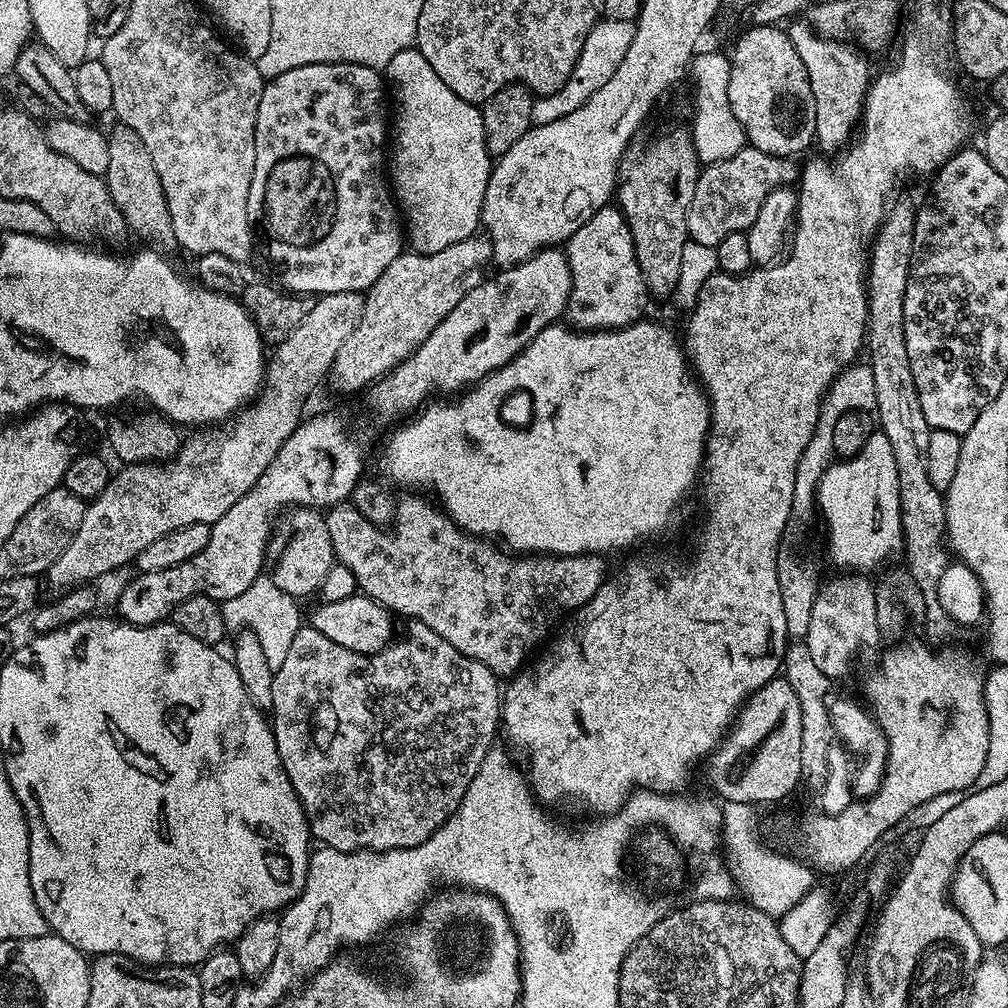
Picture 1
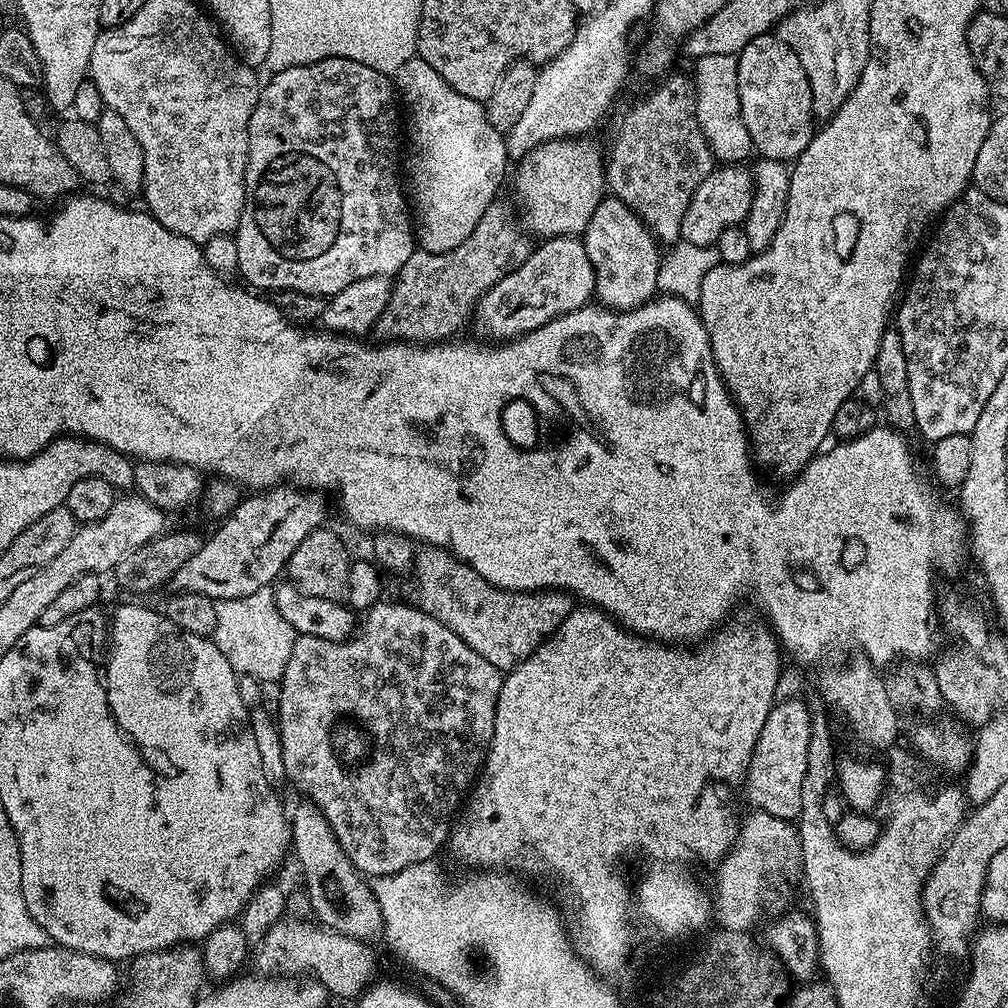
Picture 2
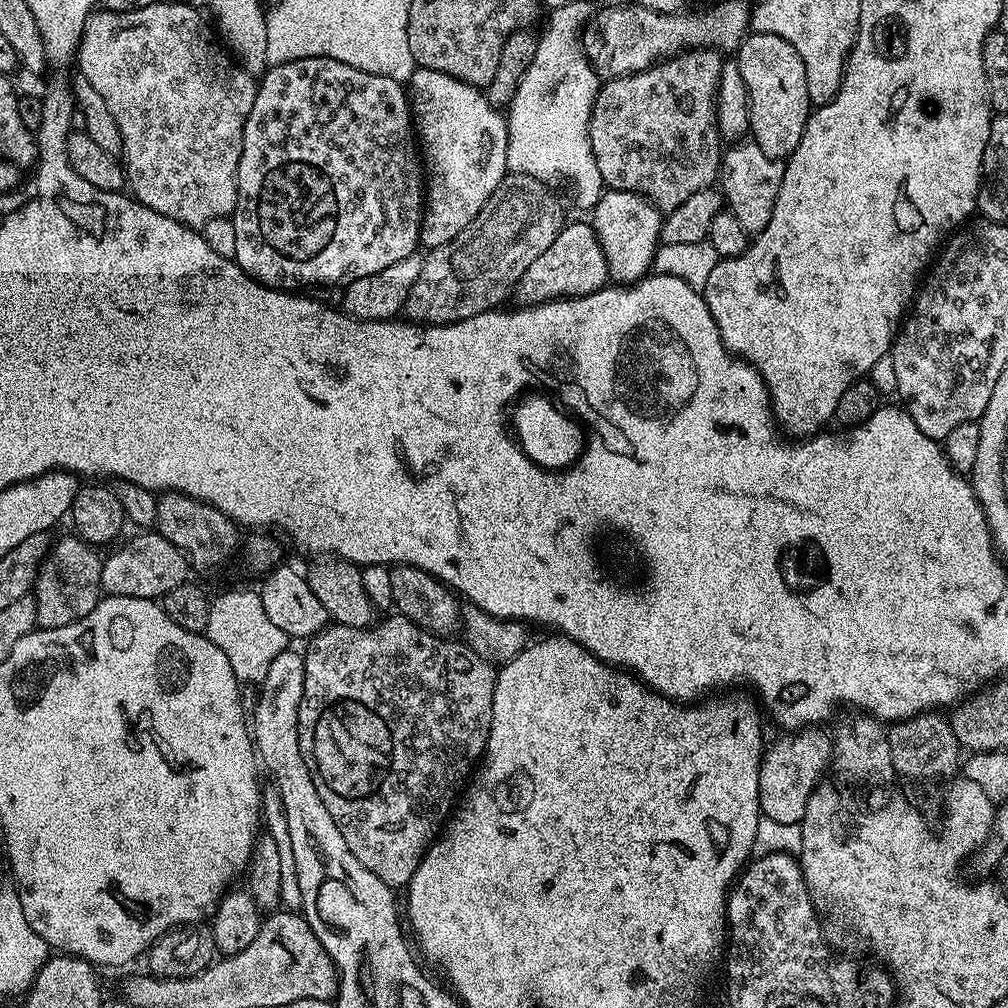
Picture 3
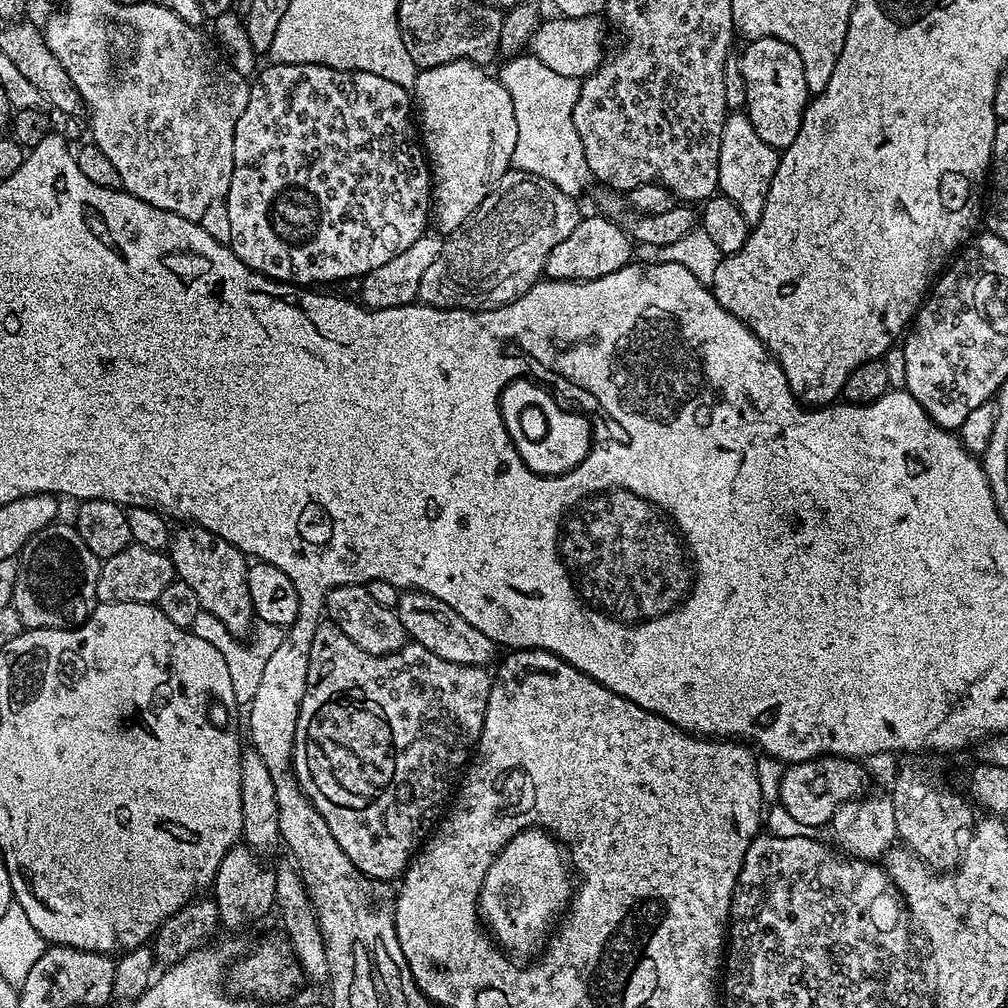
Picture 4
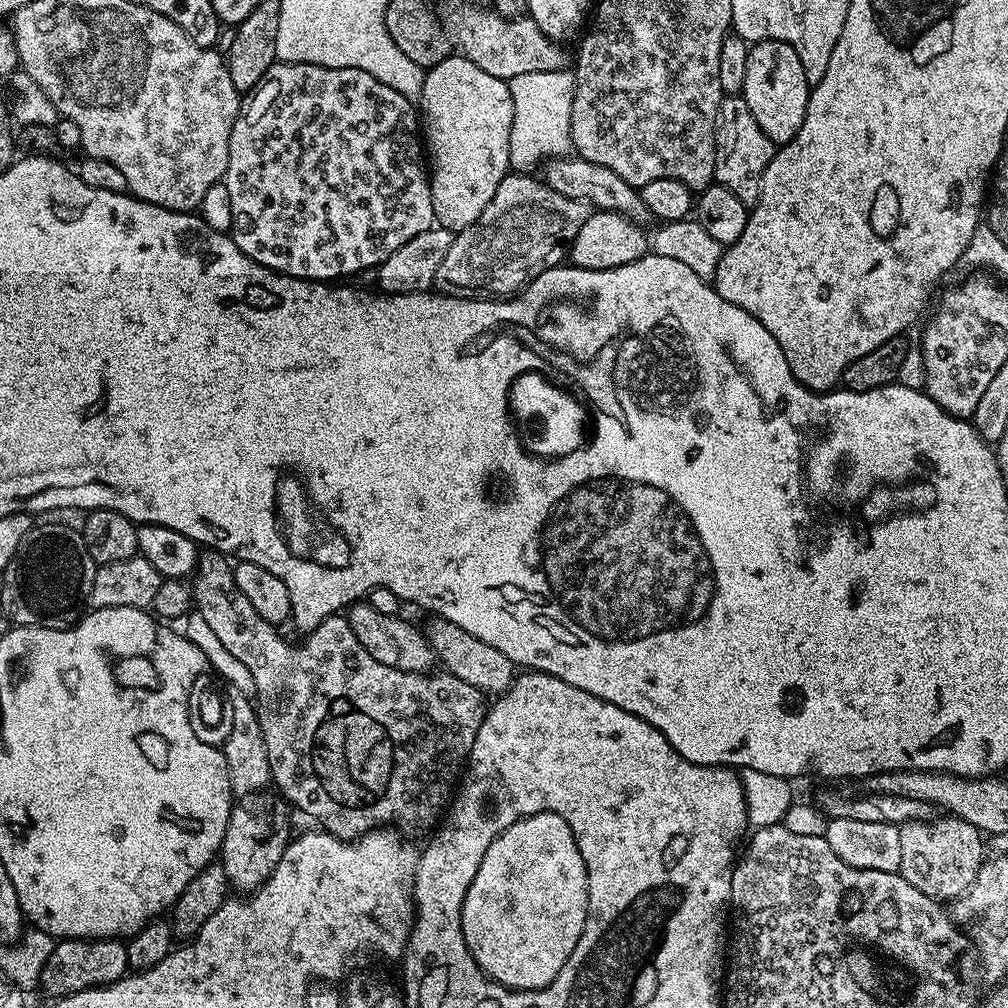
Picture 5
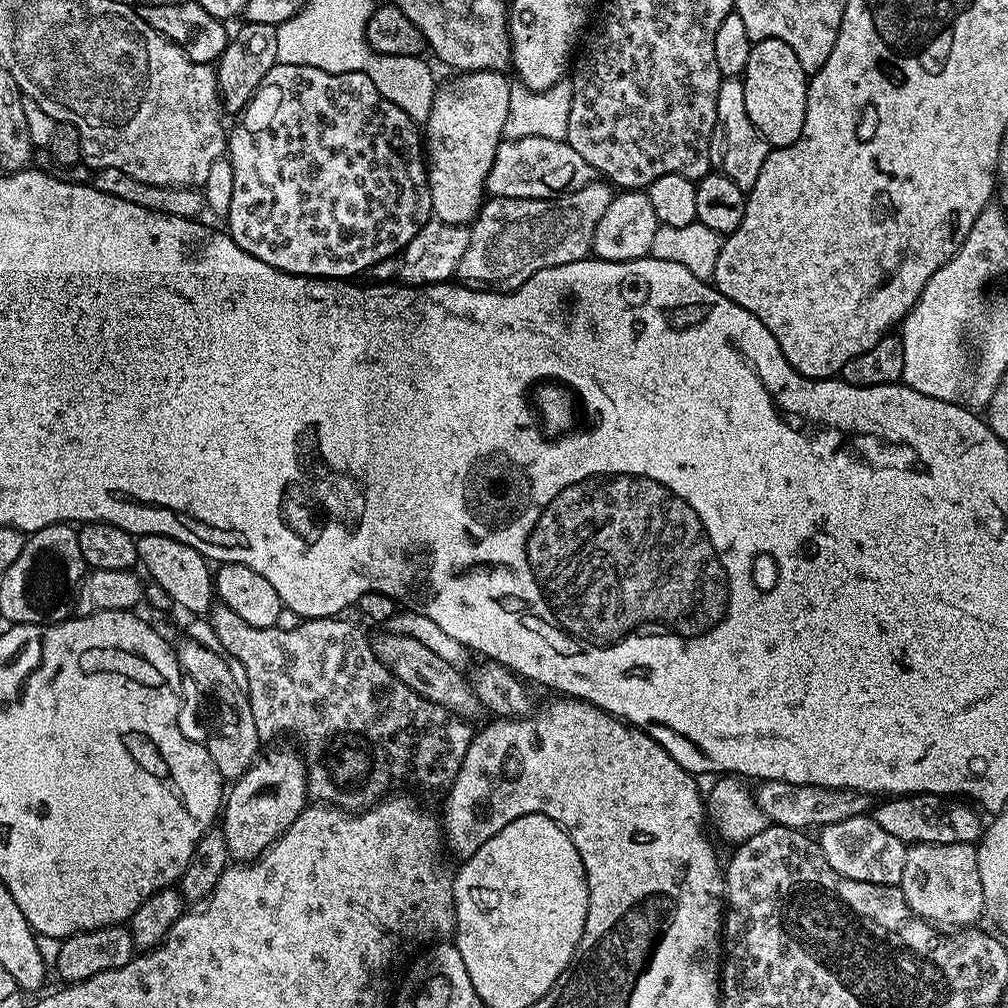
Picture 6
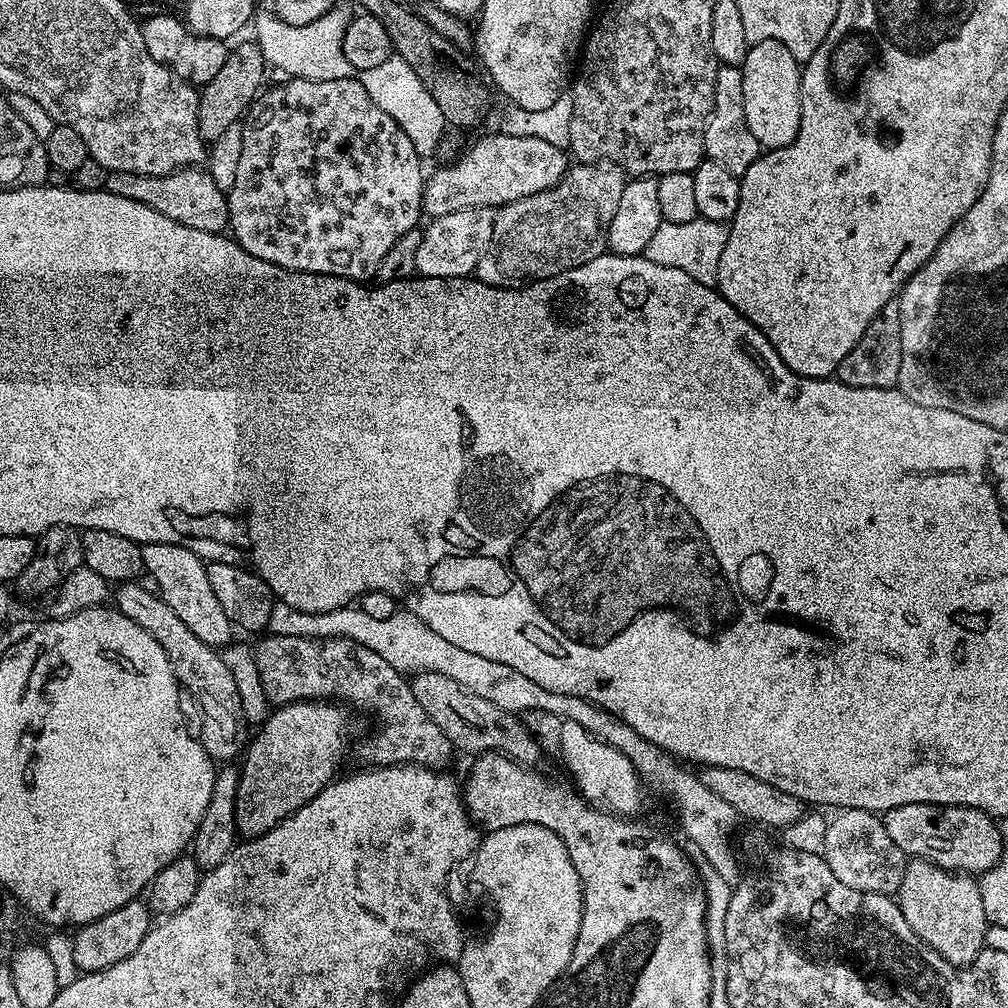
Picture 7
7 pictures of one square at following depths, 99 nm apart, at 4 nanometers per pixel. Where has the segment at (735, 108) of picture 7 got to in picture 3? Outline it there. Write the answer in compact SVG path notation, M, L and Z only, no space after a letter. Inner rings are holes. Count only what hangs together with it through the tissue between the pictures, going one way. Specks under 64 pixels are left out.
M745 138L739 142L732 142L723 149L720 158L720 174L718 177L718 188L726 201L727 211L738 218L738 223L742 225L742 230L748 232L749 237L757 236L762 230L766 230L766 222L770 222L770 214L774 214L774 198L778 198L778 186L782 186L782 174L784 173L784 160L770 158L758 146L755 140Z

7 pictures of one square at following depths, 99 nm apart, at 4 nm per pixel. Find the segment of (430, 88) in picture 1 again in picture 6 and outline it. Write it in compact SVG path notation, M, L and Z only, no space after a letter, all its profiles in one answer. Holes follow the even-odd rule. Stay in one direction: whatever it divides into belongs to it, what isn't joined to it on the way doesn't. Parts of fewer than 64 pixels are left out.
M461 72L439 85L422 136L426 141L428 189L432 216L443 224L463 224L476 219L486 199L486 178L494 166L494 154L505 139L506 114L510 110L510 90L513 85L504 72Z

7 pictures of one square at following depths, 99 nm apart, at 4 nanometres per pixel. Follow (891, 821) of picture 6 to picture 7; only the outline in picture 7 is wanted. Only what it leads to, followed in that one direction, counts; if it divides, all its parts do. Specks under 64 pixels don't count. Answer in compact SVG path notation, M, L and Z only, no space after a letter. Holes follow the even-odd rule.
M907 804L894 806L883 813L886 834L894 838L894 846L902 850L905 857L929 860L938 867L947 868L954 873L983 874L999 862L1003 852L1002 836L999 834L999 823L988 813L977 808L967 808L961 804Z

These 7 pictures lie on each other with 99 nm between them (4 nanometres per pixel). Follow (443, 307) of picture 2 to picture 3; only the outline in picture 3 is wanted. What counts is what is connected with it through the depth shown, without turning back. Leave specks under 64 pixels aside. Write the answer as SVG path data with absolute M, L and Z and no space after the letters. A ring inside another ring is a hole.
M513 172L505 176L504 183L494 190L494 194L490 194L486 206L482 206L474 222L470 222L470 226L466 226L458 238L427 253L418 282L414 282L404 304L403 315L414 324L453 324L499 309L503 305L500 303L513 295L516 283L522 274L526 274L530 262L549 248L550 242L554 242L554 238L558 238L564 229L564 208L548 188L551 187L545 181L530 174Z

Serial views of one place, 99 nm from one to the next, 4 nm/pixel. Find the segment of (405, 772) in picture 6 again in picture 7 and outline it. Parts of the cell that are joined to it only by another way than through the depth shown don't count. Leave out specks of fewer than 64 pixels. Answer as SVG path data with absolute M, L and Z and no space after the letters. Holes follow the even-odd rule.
M265 635L260 645L255 645L258 675L261 678L262 689L265 690L269 705L295 704L298 700L328 700L335 698L353 709L361 708L376 719L376 733L368 736L361 746L360 752L372 766L387 766L390 764L421 764L424 768L437 770L447 769L448 763L454 757L454 749L450 738L442 734L438 726L422 710L418 698L414 698L411 683L390 662L378 658L372 650L366 650L353 640L341 636L273 636Z

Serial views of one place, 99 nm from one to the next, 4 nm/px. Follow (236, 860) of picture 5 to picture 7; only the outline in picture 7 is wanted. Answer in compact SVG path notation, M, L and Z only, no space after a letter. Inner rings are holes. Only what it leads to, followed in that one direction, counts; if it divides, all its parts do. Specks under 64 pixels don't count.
M298 700L295 704L279 705L259 725L260 733L251 737L240 768L236 830L241 837L266 834L299 808L308 807L310 800L332 783L344 760L347 711L340 702Z

